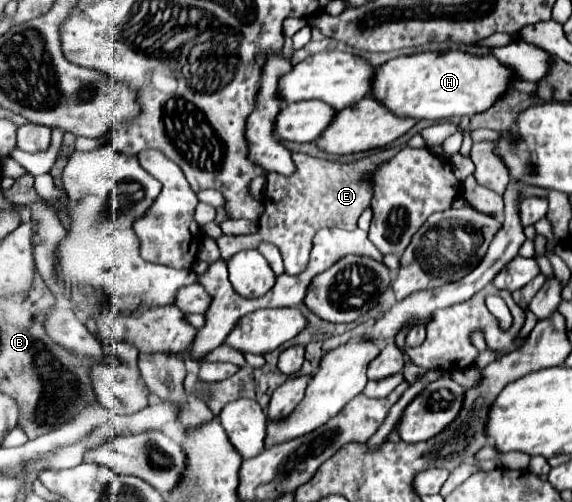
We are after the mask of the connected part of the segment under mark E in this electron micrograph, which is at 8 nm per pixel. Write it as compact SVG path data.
M385 148L373 156L365 156L357 162L351 164L337 164L329 160L319 160L311 158L305 154L293 154L297 172L289 178L279 176L279 174L269 174L267 176L267 186L265 194L261 198L263 202L263 214L261 214L261 226L259 232L249 234L249 236L221 236L217 238L221 256L229 260L233 254L247 250L247 248L257 248L261 242L271 242L273 246L279 248L283 262L285 262L285 272L287 274L299 274L307 268L309 264L309 252L311 252L311 240L317 230L321 228L345 228L345 230L355 230L357 228L357 218L361 212L369 206L373 198L373 186L369 176L389 158L393 158L397 148Z

